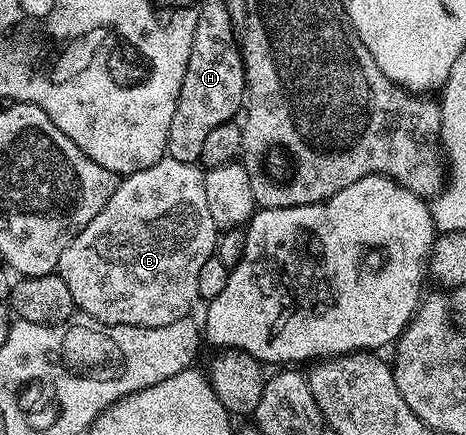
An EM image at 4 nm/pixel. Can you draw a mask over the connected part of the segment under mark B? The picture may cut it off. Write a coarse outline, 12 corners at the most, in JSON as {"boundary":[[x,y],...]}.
{"boundary":[[205,172],[128,173],[56,271],[101,326],[198,303]]}

